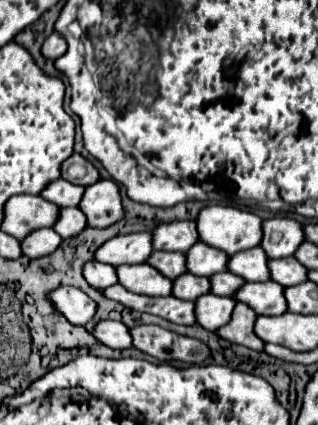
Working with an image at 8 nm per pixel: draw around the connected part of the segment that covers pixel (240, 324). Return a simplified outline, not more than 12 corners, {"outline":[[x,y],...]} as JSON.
{"outline":[[238,302],[232,320],[216,332],[234,344],[262,350],[254,332],[258,314]]}

